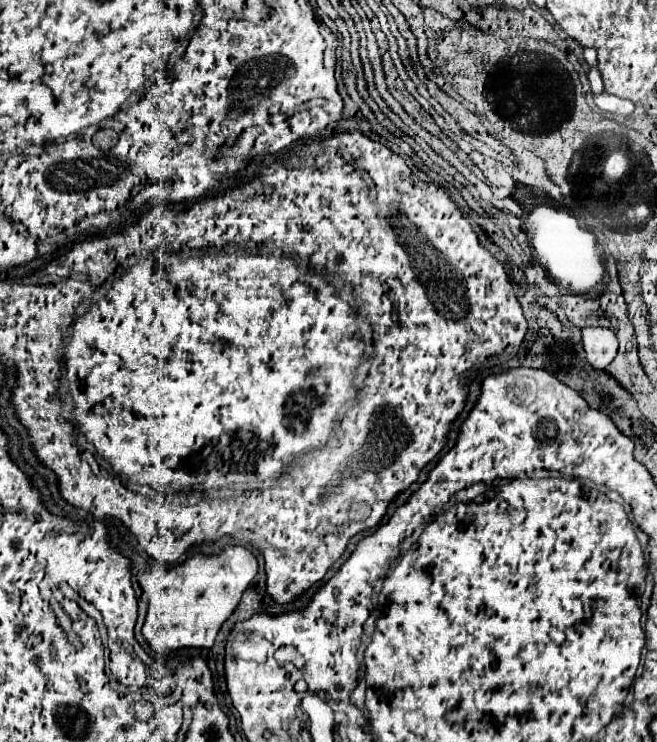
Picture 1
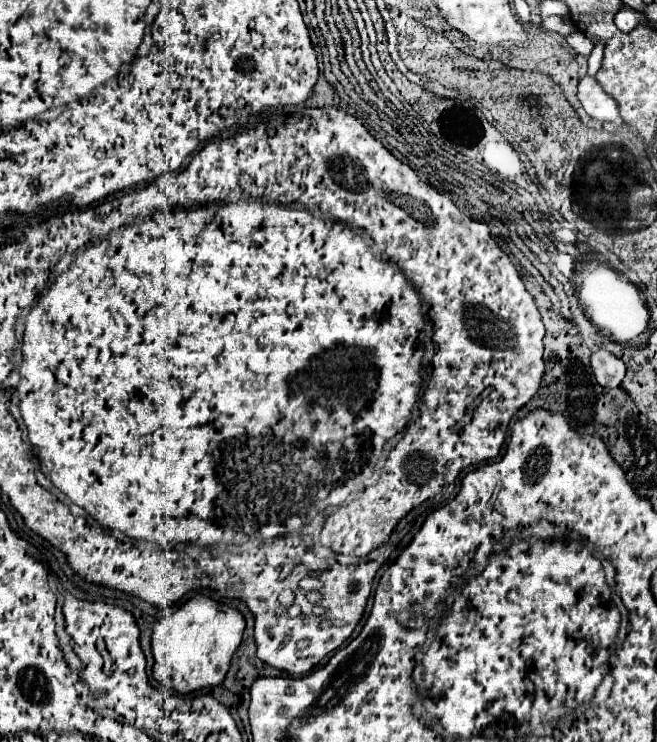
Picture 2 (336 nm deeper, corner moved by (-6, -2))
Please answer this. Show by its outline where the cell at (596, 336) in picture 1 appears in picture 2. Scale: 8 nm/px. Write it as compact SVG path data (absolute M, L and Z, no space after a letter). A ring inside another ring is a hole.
M600 349L596 353L592 353L592 371L594 371L594 377L596 381L602 385L602 387L608 387L608 389L614 389L620 385L620 381L624 379L624 373L626 373L626 365L620 357L616 357L614 353L606 351L606 349Z

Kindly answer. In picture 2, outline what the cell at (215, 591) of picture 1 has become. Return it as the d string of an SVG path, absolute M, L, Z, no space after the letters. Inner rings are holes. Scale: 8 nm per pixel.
M194 595L170 615L158 619L151 636L154 663L152 675L157 682L178 693L190 693L200 687L220 685L228 673L230 659L244 633L244 615L236 609L220 609L220 603L208 595Z

